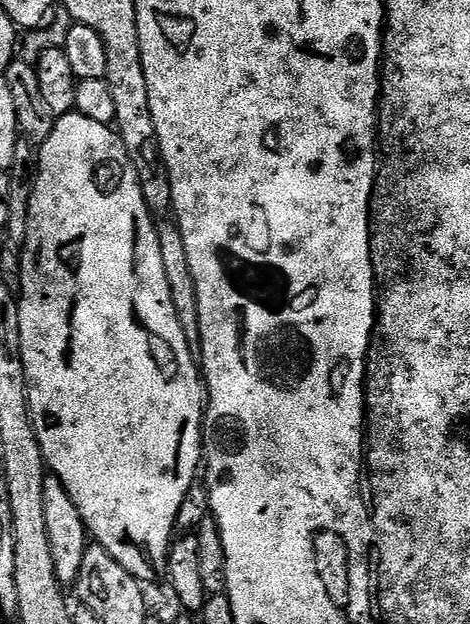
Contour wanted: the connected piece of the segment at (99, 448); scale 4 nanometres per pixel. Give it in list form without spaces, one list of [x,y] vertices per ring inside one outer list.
[[[71,111],[55,120],[52,135],[41,142],[39,149],[42,150],[38,153],[38,178],[34,181],[34,194],[28,202],[30,214],[26,220],[26,250],[22,253],[22,306],[16,309],[16,328],[26,372],[30,418],[34,421],[34,430],[42,448],[42,459],[52,470],[53,476],[60,478],[69,491],[89,536],[104,546],[118,560],[120,567],[124,567],[139,581],[149,583],[157,573],[167,572],[174,529],[178,525],[178,512],[188,491],[196,483],[194,468],[197,465],[199,468],[204,461],[204,418],[208,408],[204,373],[181,327],[172,287],[165,273],[159,226],[150,214],[138,169],[130,158],[131,146],[125,145],[111,126],[96,123],[96,119]]]

